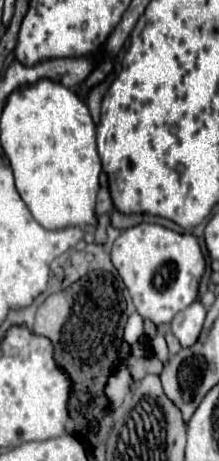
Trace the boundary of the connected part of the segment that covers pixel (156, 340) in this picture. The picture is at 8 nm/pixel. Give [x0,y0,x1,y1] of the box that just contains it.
[151,335,169,363]

